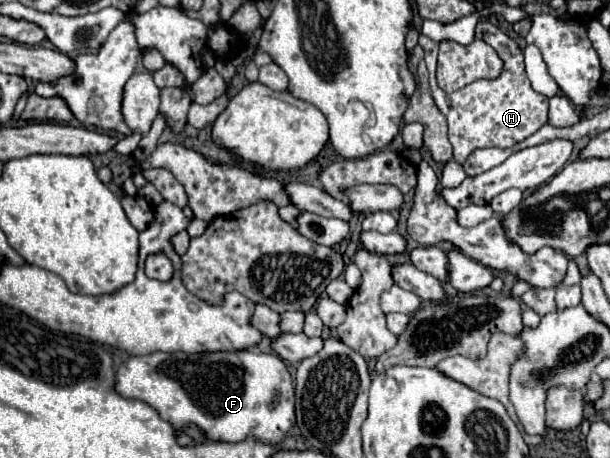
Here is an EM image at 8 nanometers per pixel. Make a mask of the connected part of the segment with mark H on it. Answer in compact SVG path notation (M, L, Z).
M489 21L477 23L477 37L489 43L493 49L497 49L499 57L505 61L505 69L501 77L495 81L475 81L461 91L445 93L439 89L435 81L435 41L427 39L425 35L419 35L419 45L425 51L425 63L429 69L429 83L431 83L431 95L437 103L439 111L447 117L449 123L449 141L453 145L453 159L457 163L465 163L469 153L481 147L513 147L517 141L523 141L531 133L535 133L541 125L547 123L547 109L549 99L537 91L533 91L523 65L523 51L511 39L507 33L503 33L499 27L495 27Z

